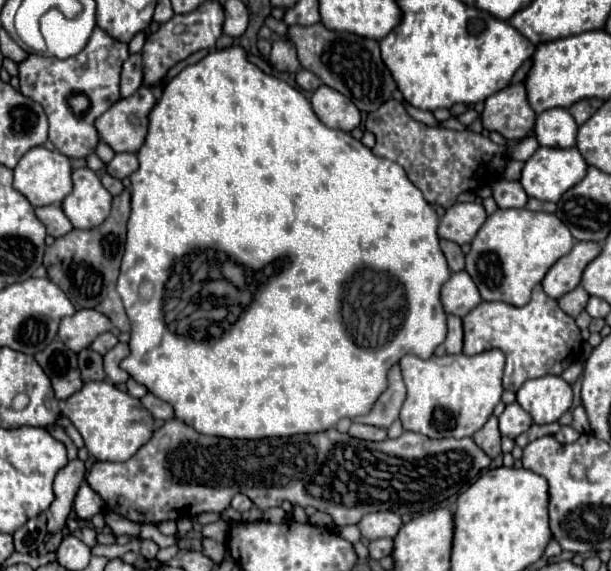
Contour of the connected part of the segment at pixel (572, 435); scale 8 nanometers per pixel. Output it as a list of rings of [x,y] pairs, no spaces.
[[[561,427],[555,435],[553,435],[559,443],[575,443],[579,439],[579,433],[573,427]]]

